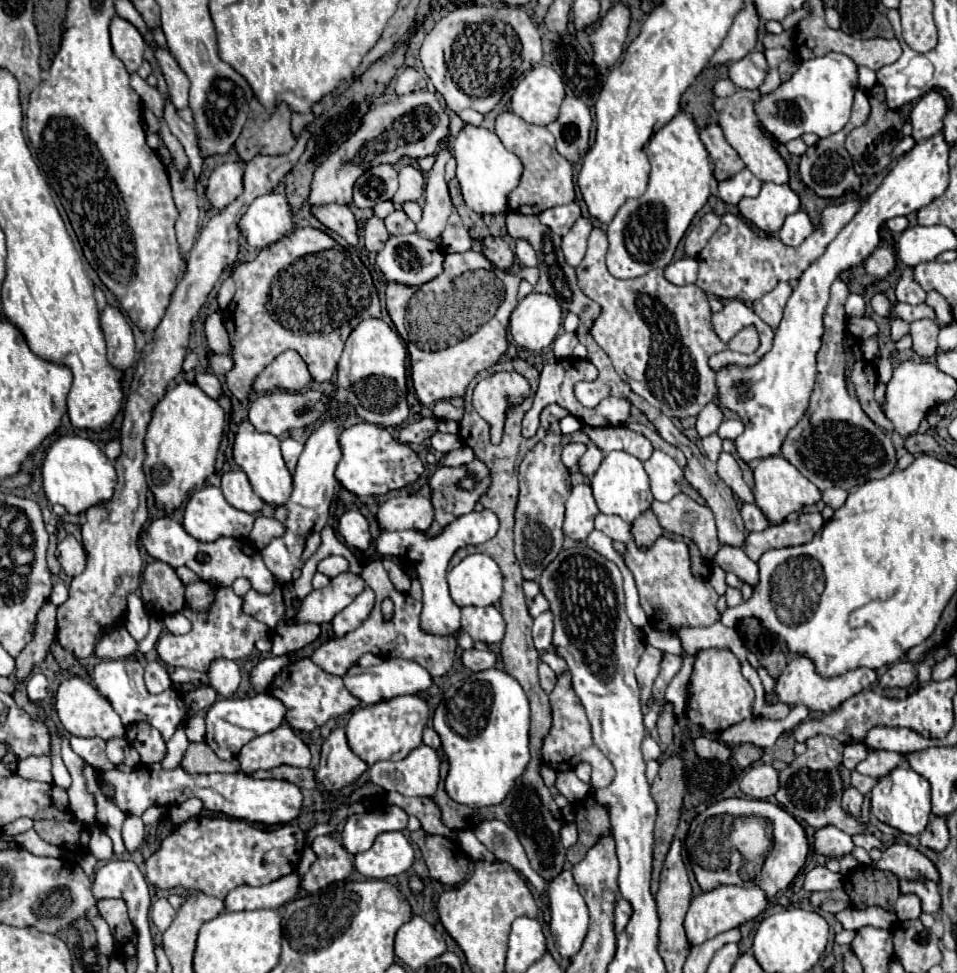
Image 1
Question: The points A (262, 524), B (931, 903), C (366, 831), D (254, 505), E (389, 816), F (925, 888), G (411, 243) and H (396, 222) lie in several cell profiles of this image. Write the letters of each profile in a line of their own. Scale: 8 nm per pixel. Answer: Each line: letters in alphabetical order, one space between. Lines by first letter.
A
B F
C E
D
G
H

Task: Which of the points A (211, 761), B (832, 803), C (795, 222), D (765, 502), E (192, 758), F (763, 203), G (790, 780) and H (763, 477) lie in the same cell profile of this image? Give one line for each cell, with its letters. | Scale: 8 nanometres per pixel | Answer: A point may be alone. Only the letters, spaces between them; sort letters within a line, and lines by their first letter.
A E
B G
C
D H
F

